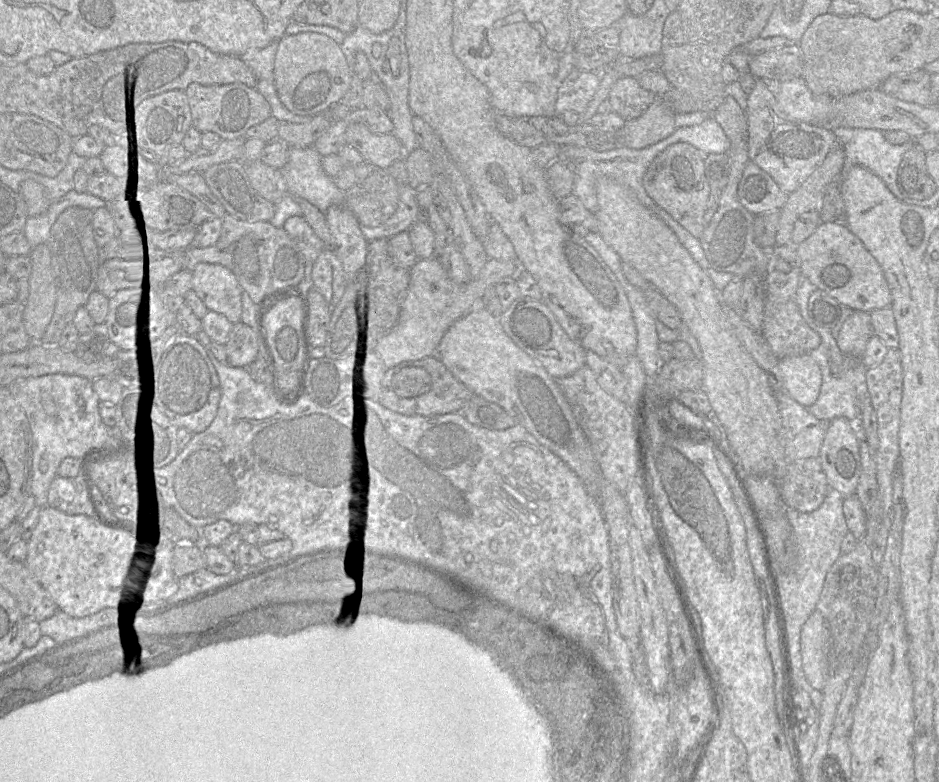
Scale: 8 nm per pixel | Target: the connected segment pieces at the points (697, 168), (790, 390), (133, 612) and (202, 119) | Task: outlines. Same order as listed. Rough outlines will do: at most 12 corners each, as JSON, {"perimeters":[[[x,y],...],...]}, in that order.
{"perimeters":[[[675,143],[643,177],[647,195],[697,239],[710,194],[703,153]],[[810,354],[779,359],[780,383],[805,408],[819,397]],[[157,607],[104,609],[83,618],[58,610],[40,622],[42,635],[62,643],[127,624]],[[242,83],[184,90],[193,127],[245,138],[271,107]]]}

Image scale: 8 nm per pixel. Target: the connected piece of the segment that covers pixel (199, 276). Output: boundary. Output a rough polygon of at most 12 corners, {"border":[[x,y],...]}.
{"border":[[200,263],[192,290],[208,310],[241,321],[243,289],[230,269]]}

